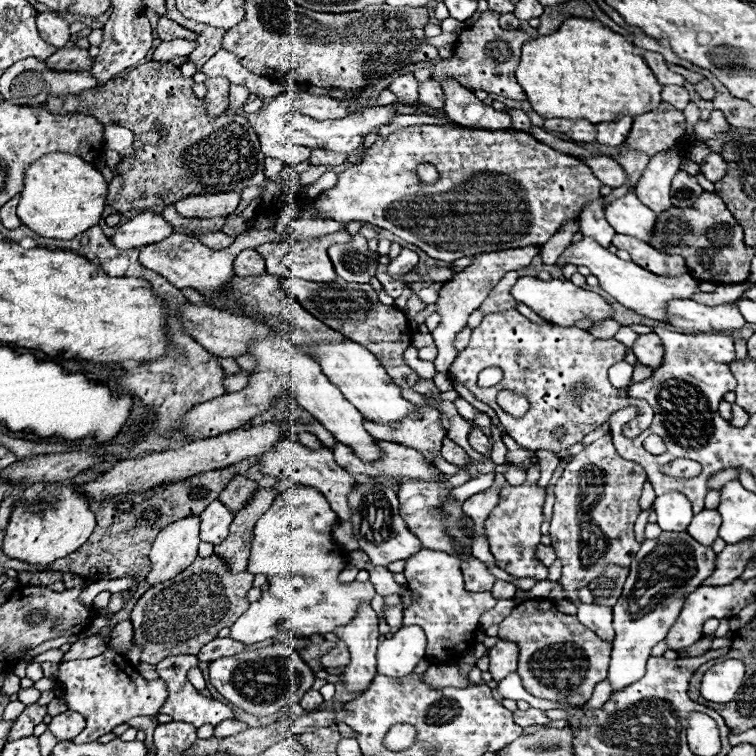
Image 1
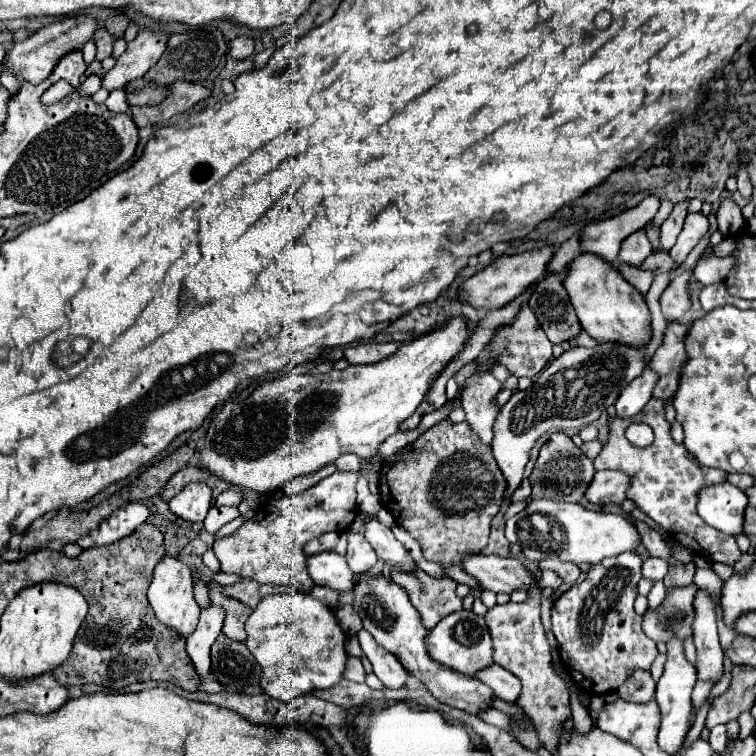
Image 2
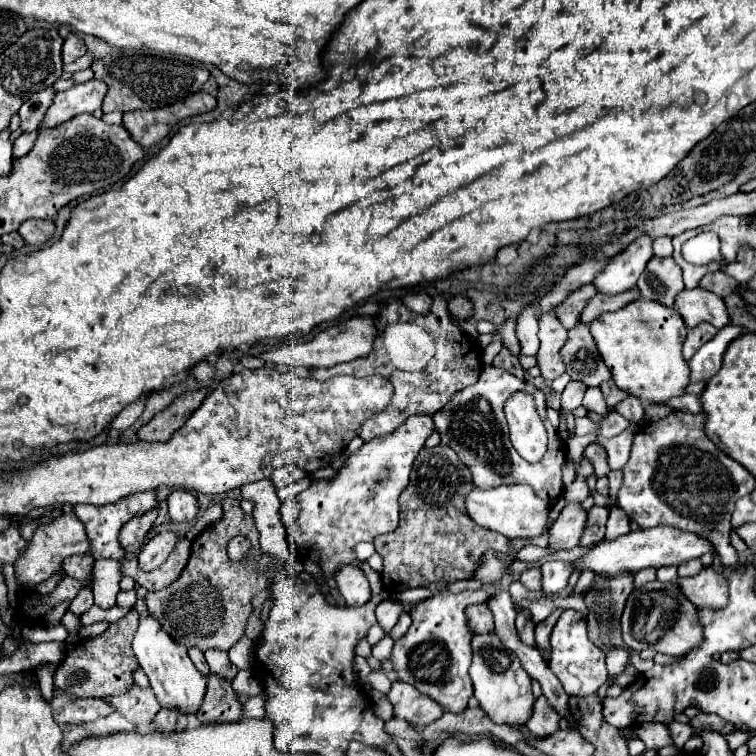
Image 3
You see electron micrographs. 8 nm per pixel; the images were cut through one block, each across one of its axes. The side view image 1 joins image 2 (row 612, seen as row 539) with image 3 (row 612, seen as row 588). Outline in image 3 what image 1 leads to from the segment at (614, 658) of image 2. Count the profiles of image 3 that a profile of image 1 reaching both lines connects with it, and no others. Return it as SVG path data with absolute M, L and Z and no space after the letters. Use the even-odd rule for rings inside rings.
M564 610L560 614L560 618L552 630L552 636L550 636L550 644L552 644L552 658L550 658L548 666L558 676L558 680L564 684L564 690L570 696L584 696L584 694L598 692L598 688L608 680L604 652L590 642L588 634L586 634L586 620L580 612Z

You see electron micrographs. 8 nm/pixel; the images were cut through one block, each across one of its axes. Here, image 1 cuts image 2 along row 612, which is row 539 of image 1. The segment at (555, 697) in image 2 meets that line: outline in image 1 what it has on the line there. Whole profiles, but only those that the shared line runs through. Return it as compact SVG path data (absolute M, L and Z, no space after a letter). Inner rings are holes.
M504 484L498 492L498 504L490 512L490 516L484 522L484 532L490 544L490 552L496 558L498 568L510 572L518 578L536 578L546 580L548 568L540 564L536 558L536 546L540 544L540 524L544 520L542 506L544 506L546 490L536 484L522 484L522 486L510 486Z

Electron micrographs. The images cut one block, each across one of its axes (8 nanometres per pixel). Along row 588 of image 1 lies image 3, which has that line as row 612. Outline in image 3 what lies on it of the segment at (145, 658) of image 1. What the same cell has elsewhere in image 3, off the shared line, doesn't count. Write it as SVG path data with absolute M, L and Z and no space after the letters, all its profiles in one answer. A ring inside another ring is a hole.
M224 498L222 506L224 518L214 526L208 526L192 540L192 552L180 578L162 590L146 594L148 614L160 622L162 630L168 632L174 642L184 644L186 648L194 646L202 652L208 648L230 650L244 636L244 626L252 610L252 596L268 586L268 578L256 574L252 564L246 564L246 560L232 562L226 552L228 542L238 534L248 538L252 548L250 556L260 552L258 532L252 516L244 514L234 498Z

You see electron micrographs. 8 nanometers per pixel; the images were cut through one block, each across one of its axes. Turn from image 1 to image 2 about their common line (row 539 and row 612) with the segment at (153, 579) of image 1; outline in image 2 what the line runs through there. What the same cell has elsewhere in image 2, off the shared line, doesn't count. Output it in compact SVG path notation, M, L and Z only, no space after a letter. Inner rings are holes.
M170 554L162 556L162 560L158 562L158 566L154 568L152 584L148 588L148 600L150 600L150 606L156 612L156 618L162 624L168 624L168 626L176 628L182 636L190 636L194 632L194 628L198 624L200 606L196 604L196 600L192 596L190 568L178 556L170 556Z

